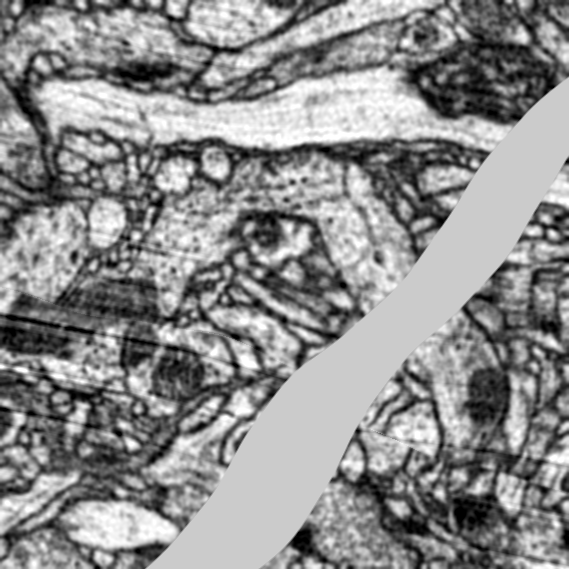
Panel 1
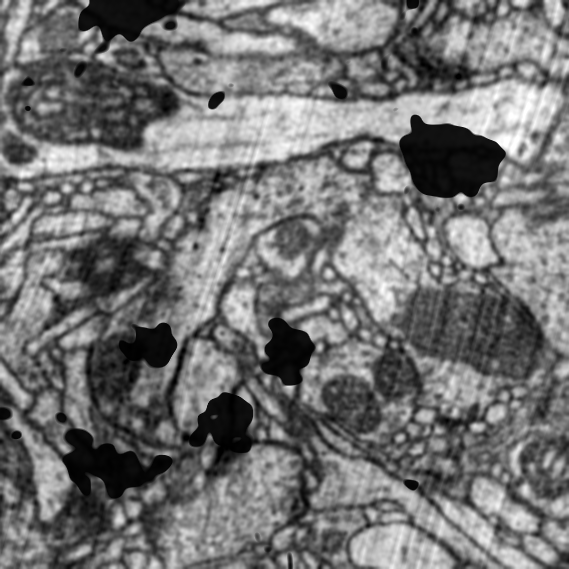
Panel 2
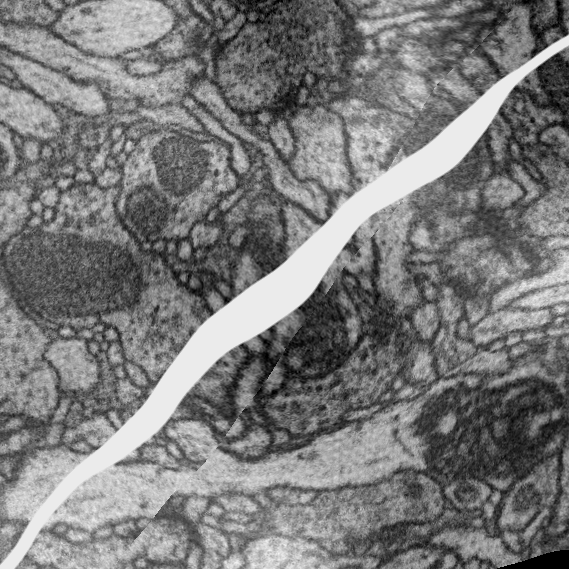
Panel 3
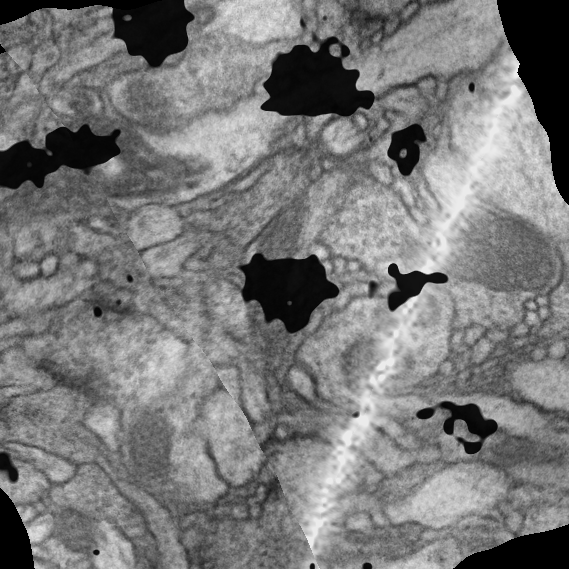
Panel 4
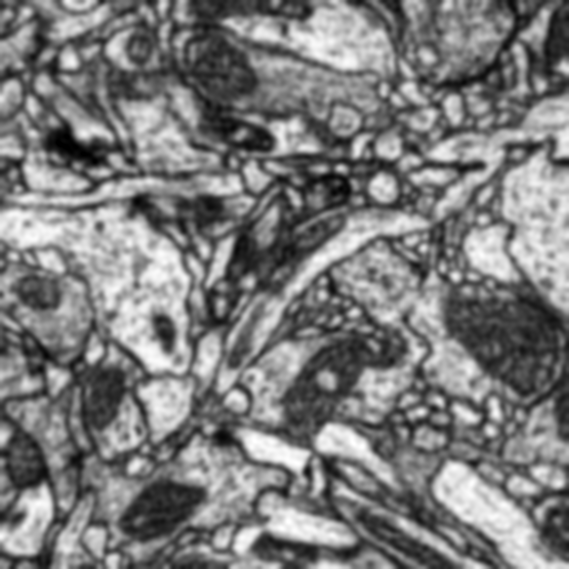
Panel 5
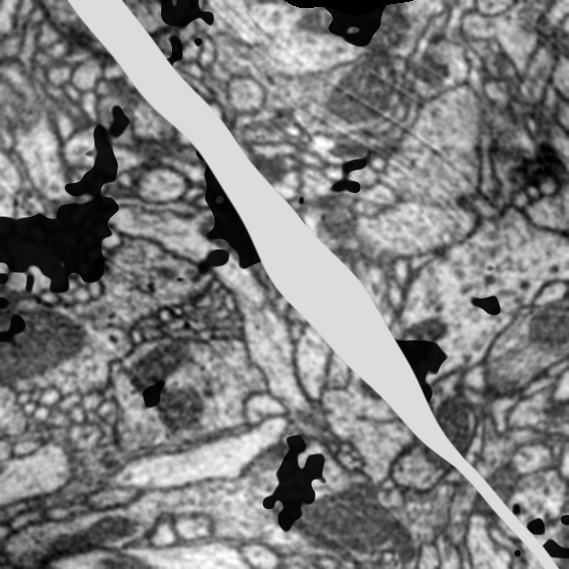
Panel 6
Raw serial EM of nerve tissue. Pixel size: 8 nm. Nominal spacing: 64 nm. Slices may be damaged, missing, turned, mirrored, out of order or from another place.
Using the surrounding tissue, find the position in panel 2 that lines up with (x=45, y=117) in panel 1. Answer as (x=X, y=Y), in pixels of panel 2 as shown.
(x=526, y=132)

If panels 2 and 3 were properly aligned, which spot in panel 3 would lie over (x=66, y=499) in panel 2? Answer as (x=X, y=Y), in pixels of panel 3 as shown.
(x=497, y=40)

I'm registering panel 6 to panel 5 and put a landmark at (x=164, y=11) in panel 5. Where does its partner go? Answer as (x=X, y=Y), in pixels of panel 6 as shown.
(x=415, y=28)

